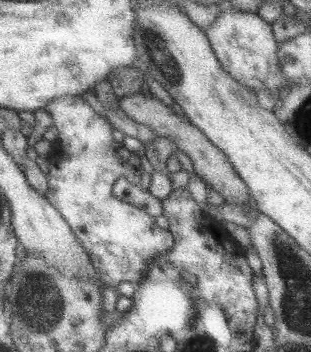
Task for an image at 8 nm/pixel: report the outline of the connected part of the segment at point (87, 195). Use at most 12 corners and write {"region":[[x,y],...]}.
{"region":[[83,97],[44,111],[58,130],[46,197],[106,285],[140,284],[175,247],[116,198],[150,191],[142,156]]}

